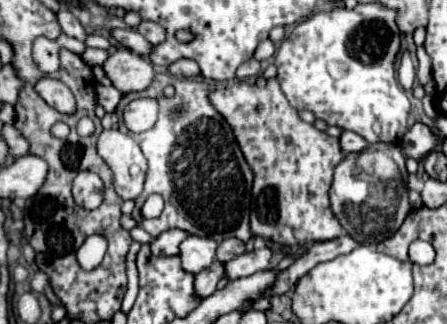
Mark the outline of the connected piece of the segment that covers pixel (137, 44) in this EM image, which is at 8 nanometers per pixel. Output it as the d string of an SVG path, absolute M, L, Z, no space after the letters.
M114 28L110 34L124 48L148 58L148 54L152 50L152 44L148 44L148 40L144 40L144 36L140 36L136 30L132 30L132 28Z

